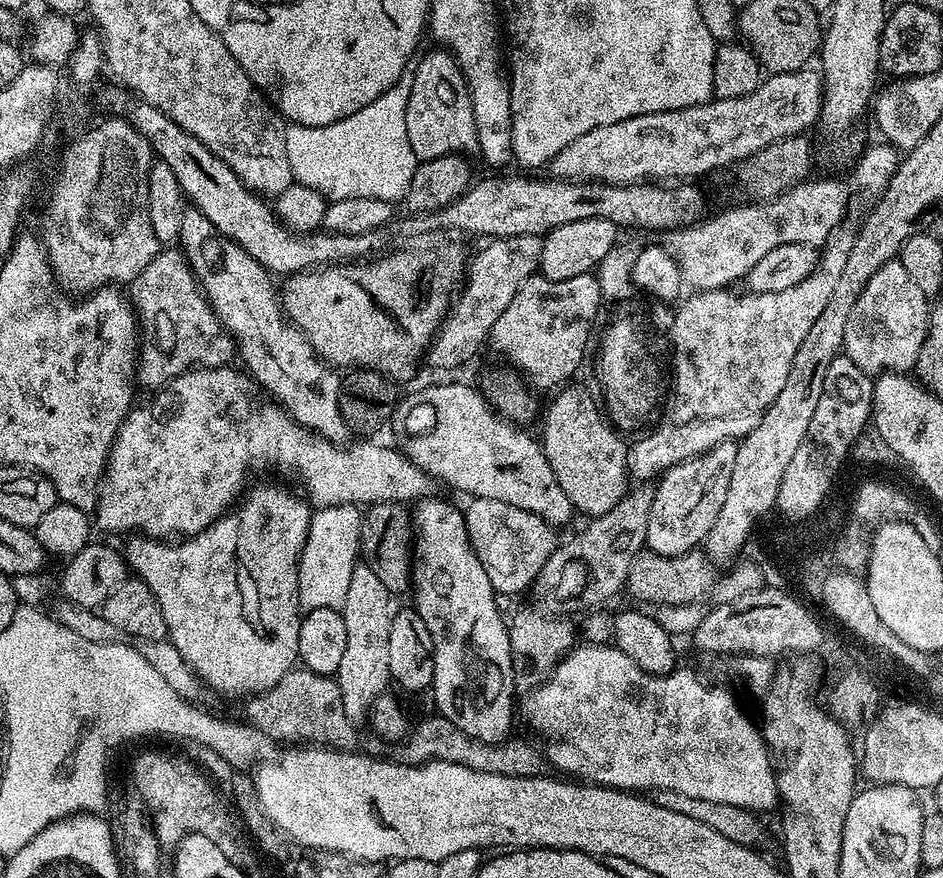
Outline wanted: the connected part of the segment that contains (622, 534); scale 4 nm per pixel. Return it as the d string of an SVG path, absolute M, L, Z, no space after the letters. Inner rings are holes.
M636 486L621 498L608 513L589 519L584 532L568 541L557 543L554 554L546 558L546 566L536 575L534 593L541 605L553 614L587 613L599 609L625 591L630 566L634 558L645 551L648 539L646 526L650 520L650 506L654 502L655 487Z

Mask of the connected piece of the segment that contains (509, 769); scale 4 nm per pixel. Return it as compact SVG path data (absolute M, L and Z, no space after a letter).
M431 714L408 729L406 739L399 745L395 759L402 764L426 764L429 760L441 760L461 764L475 772L497 772L499 776L539 776L545 771L546 760L535 743L509 738L499 744L483 744L462 734L447 718Z

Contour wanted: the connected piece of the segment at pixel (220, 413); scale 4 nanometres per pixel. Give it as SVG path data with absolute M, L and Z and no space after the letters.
M236 366L193 368L175 377L176 396L180 401L176 404L176 413L169 420L159 420L148 408L137 407L135 410L129 412L128 417L120 423L116 440L112 443L112 448L108 452L108 463L104 465L104 475L100 485L100 498L96 501L96 510L94 513L94 524L99 531L101 528L104 532L132 532L128 534L139 534L141 537L151 538L153 540L196 536L203 528L209 528L219 516L223 516L225 512L229 511L233 501L245 491L244 479L248 476L248 468L289 468L290 471L297 472L304 479L305 490L303 489L303 491L306 493L307 499L316 508L329 508L330 506L338 506L339 504L371 506L373 504L380 504L384 500L386 502L394 502L395 504L404 504L405 502L409 502L408 500L419 502L424 497L433 495L434 488L432 487L434 487L434 481L432 477L427 472L423 472L415 462L409 460L403 451L395 452L392 448L379 448L376 444L368 444L372 442L360 442L364 444L349 443L347 446L341 446L339 443L328 440L324 436L318 436L310 429L303 428L299 421L293 420L284 411L281 405L265 395L260 385L252 379L247 371L241 370L239 367L237 368Z

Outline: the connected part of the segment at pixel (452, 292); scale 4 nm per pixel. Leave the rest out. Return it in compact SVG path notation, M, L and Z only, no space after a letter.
M440 239L444 240L437 244L412 244L409 248L400 248L381 260L321 266L307 272L291 273L285 279L288 281L284 288L282 284L278 292L285 317L293 328L307 336L310 346L325 364L340 370L372 368L397 382L410 379L416 372L416 363L423 361L432 347L440 325L454 303L458 285L466 275L466 256L464 260L464 248L456 241L459 239Z

